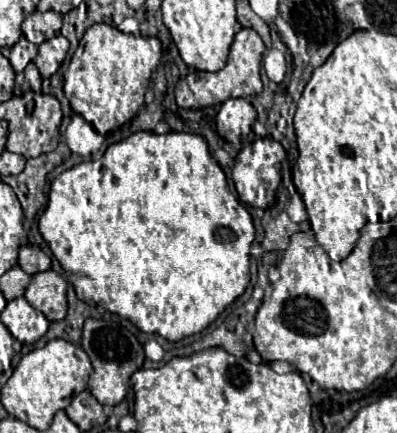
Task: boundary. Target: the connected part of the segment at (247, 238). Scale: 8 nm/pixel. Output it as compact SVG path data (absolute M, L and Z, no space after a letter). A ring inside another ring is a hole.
M152 131L136 132L124 141L110 145L100 159L74 165L72 169L60 173L50 185L48 205L40 217L38 229L48 247L52 249L53 256L60 261L66 280L73 285L78 299L92 299L106 311L132 321L140 331L158 333L168 341L180 341L206 329L234 299L238 299L246 291L246 285L250 283L250 245L254 241L252 215L230 193L226 175L216 163L216 159L210 155L206 139L194 133L170 131L159 135ZM216 227L228 227L228 231L232 231L232 239L216 239Z

